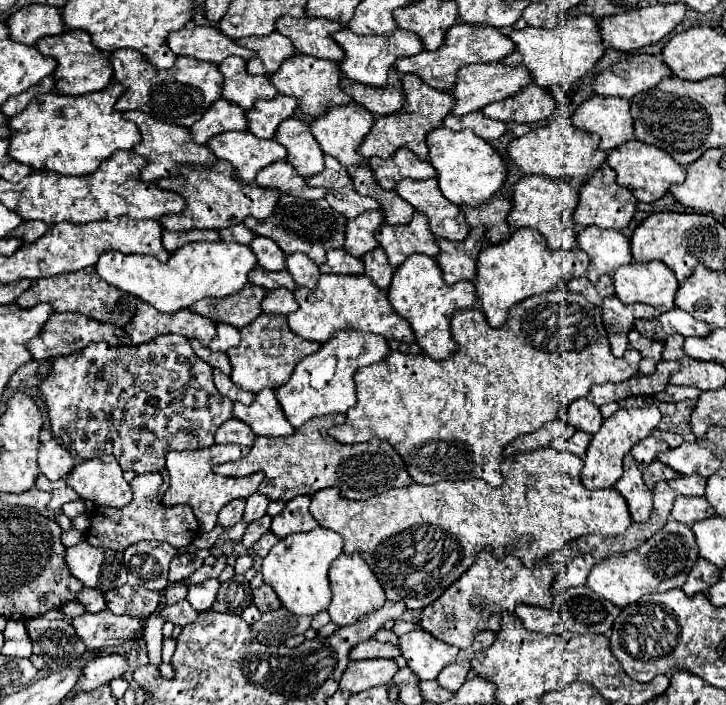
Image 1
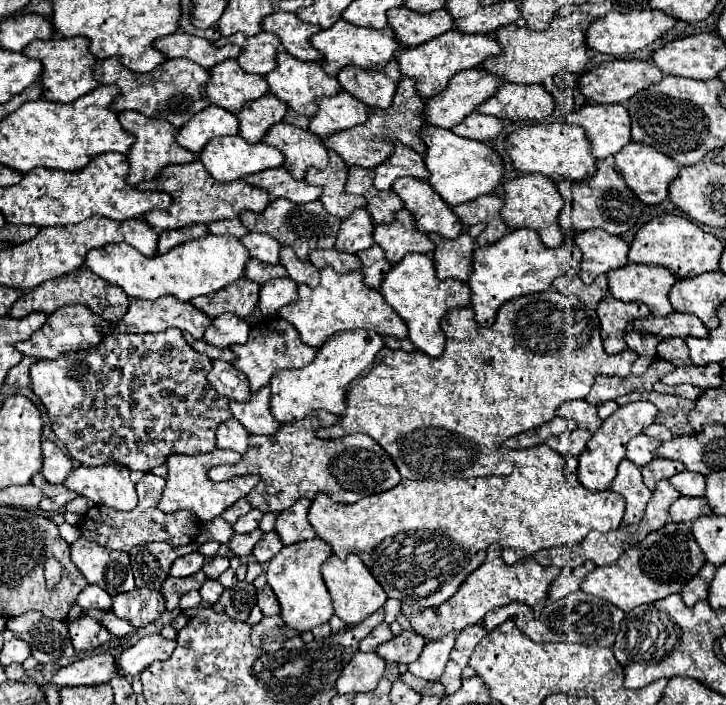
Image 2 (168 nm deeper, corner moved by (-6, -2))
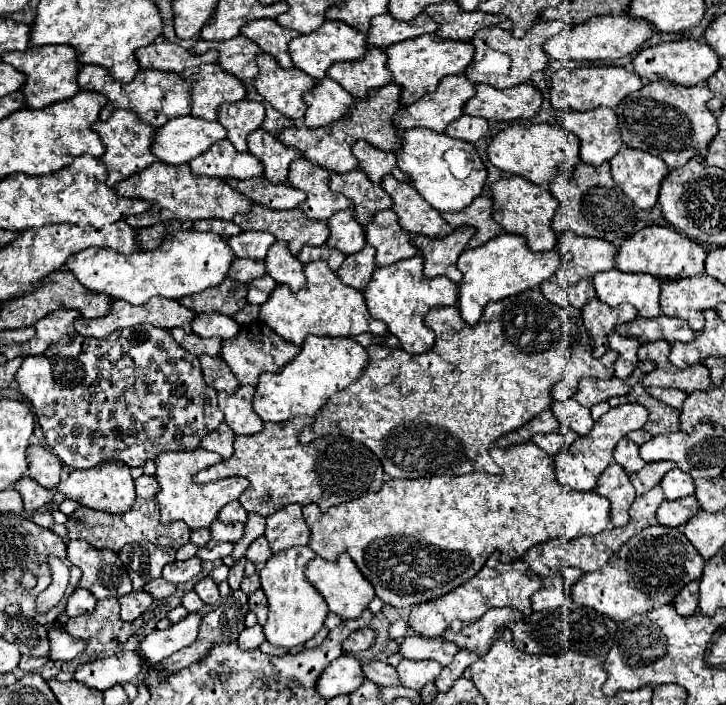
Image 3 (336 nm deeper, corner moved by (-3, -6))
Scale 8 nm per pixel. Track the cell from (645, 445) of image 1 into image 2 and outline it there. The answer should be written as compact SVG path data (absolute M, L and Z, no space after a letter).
M640 434L636 438L632 438L632 442L628 442L628 452L626 458L632 460L636 466L646 466L648 462L652 462L654 458L654 450L660 446L660 442L656 438L650 438L646 434Z

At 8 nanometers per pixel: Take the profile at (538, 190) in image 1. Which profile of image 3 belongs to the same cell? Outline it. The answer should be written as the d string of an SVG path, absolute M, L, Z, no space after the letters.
M503 176L491 186L493 194L493 218L503 226L505 232L523 236L527 246L533 252L547 252L553 250L557 244L557 236L551 230L551 218L557 210L557 200L547 188L541 188L523 176Z

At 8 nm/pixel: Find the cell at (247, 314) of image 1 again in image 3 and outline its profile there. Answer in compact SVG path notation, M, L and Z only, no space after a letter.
M225 278L221 284L203 290L201 294L185 296L179 298L185 308L189 308L193 314L203 314L203 312L219 312L225 316L233 316L237 310L241 310L247 304L247 286L233 280Z

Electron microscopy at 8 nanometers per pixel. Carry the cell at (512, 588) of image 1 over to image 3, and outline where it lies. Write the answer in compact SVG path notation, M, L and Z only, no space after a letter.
M491 554L489 562L481 568L477 578L471 578L469 582L465 582L465 586L459 586L457 590L451 590L451 594L445 594L445 598L435 598L433 602L413 606L409 616L409 626L425 638L437 638L449 628L449 624L455 618L459 618L463 624L469 624L479 620L489 608L497 608L497 606L511 606L523 612L525 616L529 616L531 594L537 592L539 588L541 588L541 578L533 574L523 560L503 564L499 562L499 554Z

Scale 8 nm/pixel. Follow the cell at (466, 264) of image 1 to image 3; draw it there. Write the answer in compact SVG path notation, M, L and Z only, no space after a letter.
M459 226L453 234L445 238L427 238L427 236L411 236L411 242L419 248L425 258L425 274L427 276L447 276L453 282L461 282L461 272L457 270L457 258L465 250L467 242L473 236L473 226Z

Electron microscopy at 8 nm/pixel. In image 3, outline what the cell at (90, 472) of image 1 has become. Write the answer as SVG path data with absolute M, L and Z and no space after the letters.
M105 462L105 464L89 468L89 470L71 470L59 482L57 492L61 492L69 500L79 502L81 506L103 510L103 512L117 512L117 514L125 514L125 510L129 510L131 504L135 502L135 486L133 486L133 478L129 474L129 466L115 464L115 462Z

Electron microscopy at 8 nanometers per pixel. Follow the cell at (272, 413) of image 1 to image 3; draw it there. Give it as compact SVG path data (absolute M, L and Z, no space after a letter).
M241 386L233 394L219 392L219 408L225 414L225 422L235 434L257 434L263 430L263 420L255 414L251 400L253 400L253 386Z

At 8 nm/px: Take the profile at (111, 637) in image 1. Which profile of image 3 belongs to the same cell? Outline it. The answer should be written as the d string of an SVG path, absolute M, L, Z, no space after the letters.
M51 630L49 632L49 660L73 660L85 650L85 642L79 638L73 638L65 630Z

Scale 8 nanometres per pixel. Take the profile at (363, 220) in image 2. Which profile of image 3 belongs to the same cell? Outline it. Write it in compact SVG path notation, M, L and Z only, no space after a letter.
M345 208L335 212L329 220L327 226L331 230L327 244L331 248L341 250L343 254L355 254L365 246L365 236L363 236L363 226L355 222L353 218L353 208Z

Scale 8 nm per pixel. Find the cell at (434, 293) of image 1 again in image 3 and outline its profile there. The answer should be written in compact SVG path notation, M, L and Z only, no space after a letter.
M413 256L407 260L399 260L391 266L377 268L371 276L371 282L367 284L365 292L367 310L375 320L381 320L387 324L389 332L399 338L401 348L409 354L421 354L427 352L433 342L435 334L425 328L423 318L433 306L455 306L457 304L457 284L451 282L445 276L427 278L423 274L423 258Z

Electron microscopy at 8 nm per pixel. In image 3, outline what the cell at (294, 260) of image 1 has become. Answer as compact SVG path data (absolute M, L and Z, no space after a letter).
M281 240L269 248L265 256L265 266L271 278L275 278L279 284L291 286L291 290L295 292L305 284L303 264L293 254L289 254L285 242Z

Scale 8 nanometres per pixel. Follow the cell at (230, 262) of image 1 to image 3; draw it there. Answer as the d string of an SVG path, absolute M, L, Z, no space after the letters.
M185 230L167 234L161 246L153 250L137 250L129 256L103 248L87 248L69 256L65 268L71 270L87 290L105 294L113 300L125 300L129 304L145 304L153 296L177 300L217 286L227 276L233 258L235 254L229 250L225 238L213 232Z

